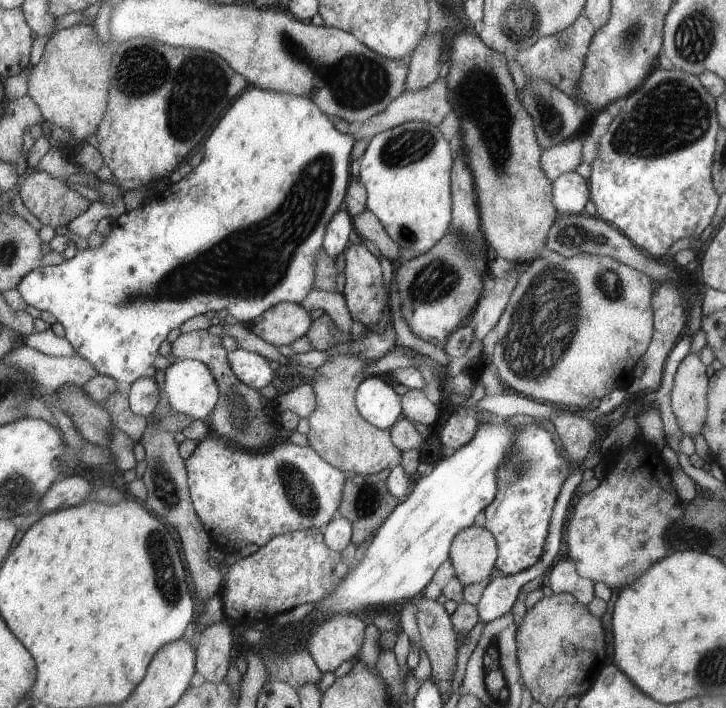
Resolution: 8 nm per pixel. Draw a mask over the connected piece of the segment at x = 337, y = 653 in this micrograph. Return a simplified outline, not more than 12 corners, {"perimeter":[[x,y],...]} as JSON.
{"perimeter":[[332,615],[306,649],[322,672],[358,659],[367,625]]}

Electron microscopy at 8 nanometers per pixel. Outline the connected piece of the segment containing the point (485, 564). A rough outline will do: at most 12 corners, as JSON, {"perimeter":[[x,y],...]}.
{"perimeter":[[472,525],[455,536],[450,559],[465,587],[490,577],[498,541]]}

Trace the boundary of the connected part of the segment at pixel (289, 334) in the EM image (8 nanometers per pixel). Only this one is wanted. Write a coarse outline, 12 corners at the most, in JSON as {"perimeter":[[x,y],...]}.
{"perimeter":[[286,301],[247,325],[275,347],[311,328],[303,305]]}

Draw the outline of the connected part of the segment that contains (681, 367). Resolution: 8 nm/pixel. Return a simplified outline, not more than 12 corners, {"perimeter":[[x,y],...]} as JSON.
{"perimeter":[[699,353],[678,365],[671,407],[684,436],[707,422],[706,365]]}

